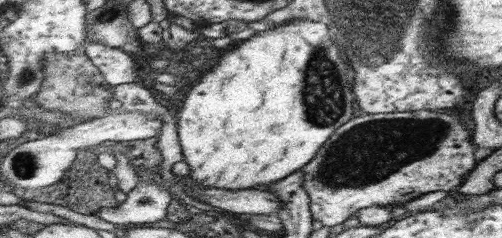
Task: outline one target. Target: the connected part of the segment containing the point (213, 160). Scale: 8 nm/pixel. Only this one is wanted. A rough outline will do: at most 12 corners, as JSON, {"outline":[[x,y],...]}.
{"outline":[[324,22],[215,60],[179,114],[199,188],[307,166],[357,112]]}

